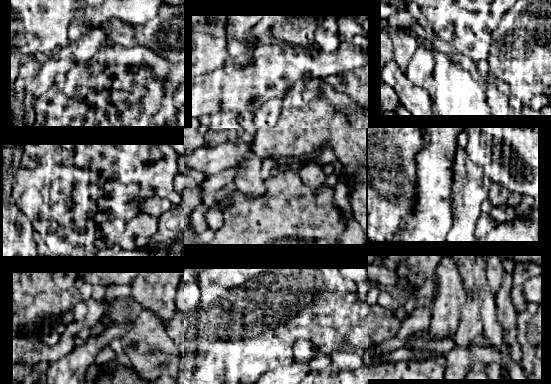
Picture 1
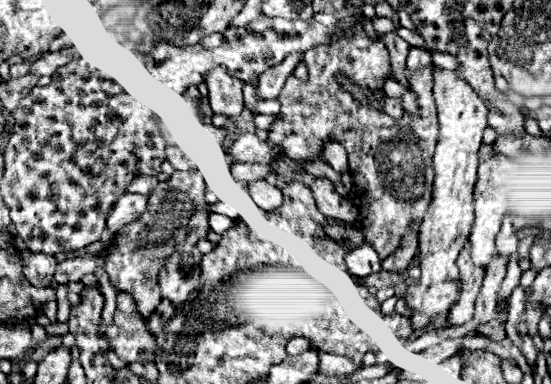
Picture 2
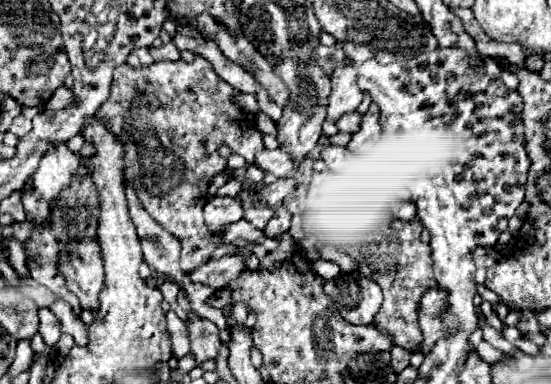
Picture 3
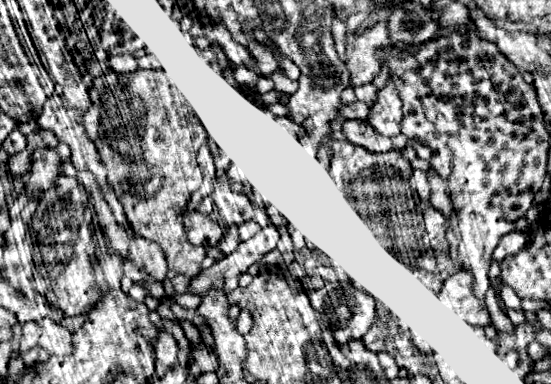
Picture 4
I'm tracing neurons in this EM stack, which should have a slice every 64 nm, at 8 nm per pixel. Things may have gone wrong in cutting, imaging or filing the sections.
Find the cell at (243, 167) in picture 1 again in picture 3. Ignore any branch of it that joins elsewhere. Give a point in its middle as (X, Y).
(280, 222)

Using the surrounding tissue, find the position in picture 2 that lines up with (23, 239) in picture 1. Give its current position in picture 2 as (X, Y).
(3, 236)

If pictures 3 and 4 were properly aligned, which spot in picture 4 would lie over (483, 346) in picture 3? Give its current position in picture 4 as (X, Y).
(495, 332)

